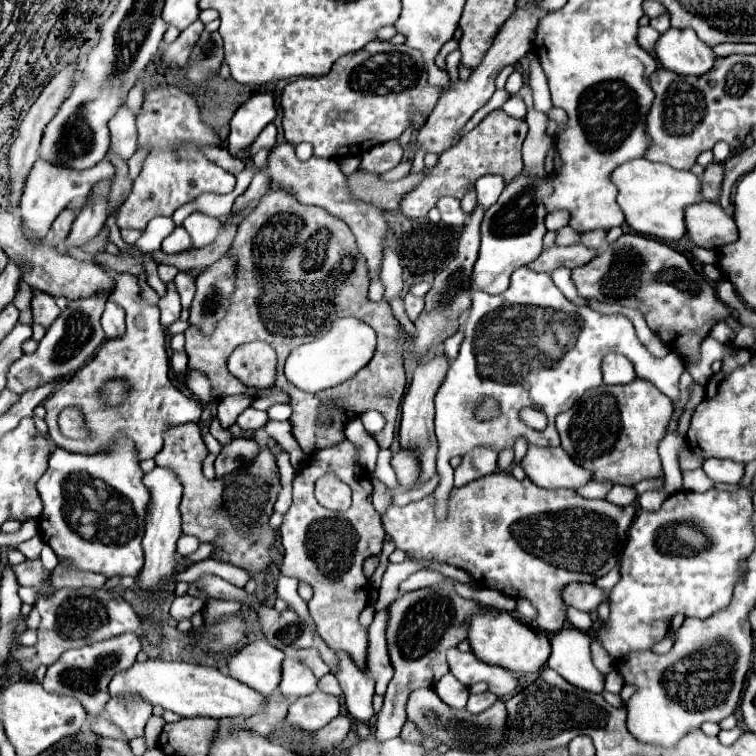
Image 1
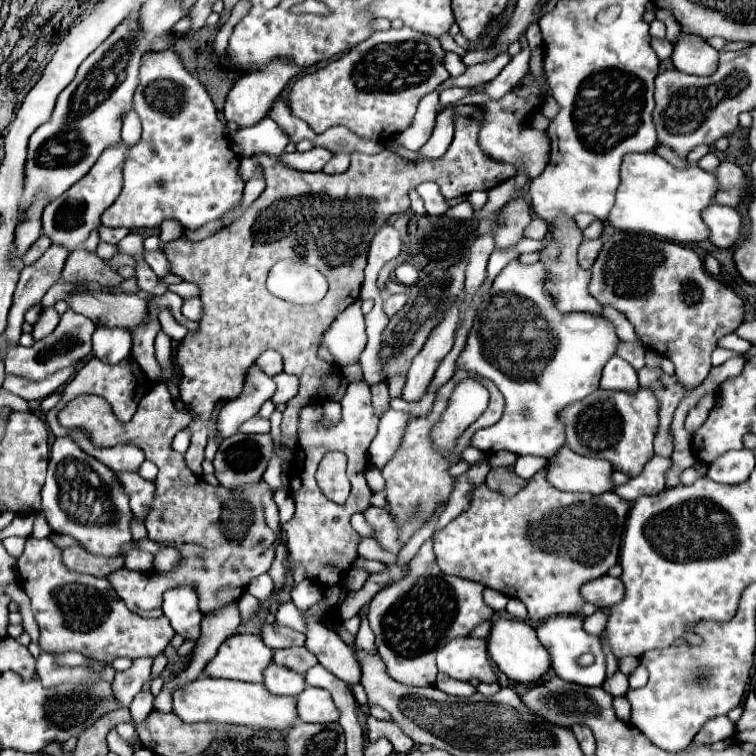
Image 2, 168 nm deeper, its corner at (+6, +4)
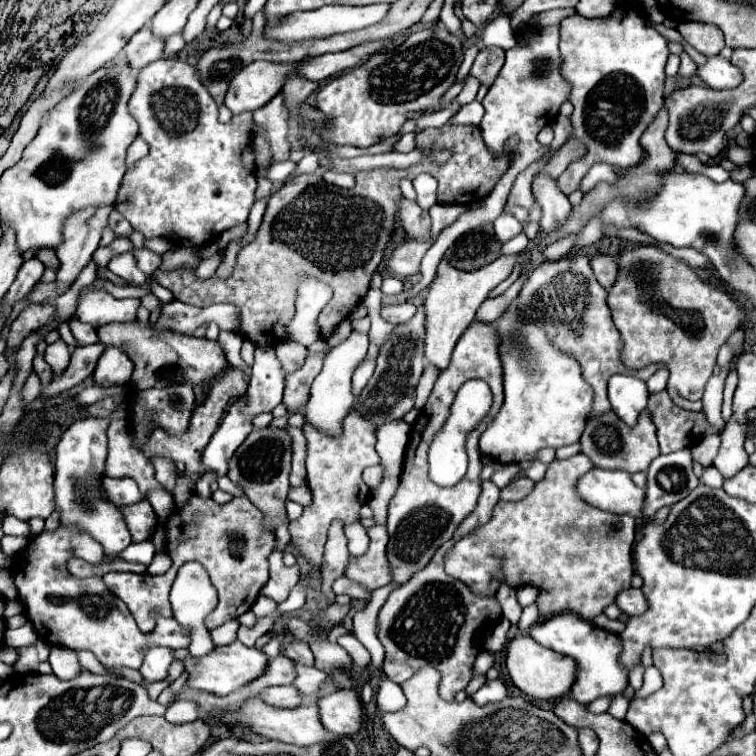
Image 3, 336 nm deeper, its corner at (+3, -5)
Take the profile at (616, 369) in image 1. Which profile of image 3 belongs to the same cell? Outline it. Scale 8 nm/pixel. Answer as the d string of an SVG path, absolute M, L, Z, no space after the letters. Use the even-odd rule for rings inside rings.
M618 373L608 379L608 399L612 403L612 411L616 411L616 415L628 425L636 423L636 417L646 407L646 397L646 383L638 377Z

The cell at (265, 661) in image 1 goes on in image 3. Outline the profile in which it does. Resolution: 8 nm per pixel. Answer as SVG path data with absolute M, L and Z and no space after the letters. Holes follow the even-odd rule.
M234 641L226 647L216 647L214 651L210 651L204 657L184 659L184 669L190 673L186 685L192 689L214 693L214 695L230 695L236 689L250 685L250 681L254 681L254 677L260 677L266 671L268 661L270 661L268 655L262 653L260 649L246 647L240 641Z

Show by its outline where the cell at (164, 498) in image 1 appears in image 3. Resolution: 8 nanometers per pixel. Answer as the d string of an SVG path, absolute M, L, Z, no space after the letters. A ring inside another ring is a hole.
M104 477L104 489L106 489L106 495L110 497L110 501L116 503L118 507L134 505L144 499L142 491L138 489L138 483L130 481L128 477L122 477L122 479Z

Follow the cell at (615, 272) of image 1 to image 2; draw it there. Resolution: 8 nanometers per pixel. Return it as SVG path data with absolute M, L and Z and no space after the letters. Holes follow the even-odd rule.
M615 232L603 244L591 274L591 296L619 310L635 326L637 340L645 348L669 358L685 388L697 388L707 378L717 340L743 322L743 300L715 280L691 248L667 240Z

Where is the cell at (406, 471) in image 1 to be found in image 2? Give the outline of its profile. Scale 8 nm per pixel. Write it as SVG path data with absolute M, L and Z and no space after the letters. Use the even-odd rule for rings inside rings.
M457 370L453 378L451 378L445 386L441 386L441 388L437 390L437 398L435 398L435 402L433 402L431 412L429 412L425 418L413 418L413 420L409 422L407 432L405 432L405 436L403 436L403 442L401 442L399 450L395 452L393 460L383 468L383 478L387 480L387 488L385 488L387 506L389 506L391 516L393 516L395 522L399 524L399 540L401 540L401 544L407 544L407 540L435 514L437 506L439 506L439 504L445 504L445 502L449 500L451 488L453 488L453 484L455 484L455 478L449 474L449 468L451 468L455 462L461 460L461 452L469 446L471 436L473 436L479 428L487 428L487 426L495 424L495 422L501 418L501 414L503 414L505 402L503 402L501 392L497 390L497 386L495 386L491 380L479 376L479 382L483 382L483 384L489 388L489 392L491 392L489 408L487 408L487 410L483 412L483 416L481 416L475 424L471 424L471 426L467 428L467 432L459 438L459 444L455 446L455 452L451 454L451 460L443 460L441 456L435 456L435 448L431 448L431 440L427 440L427 434L429 434L429 430L431 430L431 424L435 424L435 420L439 420L439 416L441 416L443 408L447 406L447 400L449 400L449 396L451 396L455 384L464 378L474 377L474 375L477 374L465 370Z

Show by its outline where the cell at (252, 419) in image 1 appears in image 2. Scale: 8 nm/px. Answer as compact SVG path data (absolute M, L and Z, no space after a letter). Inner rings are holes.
M251 366L241 394L237 398L227 400L219 412L217 418L219 436L227 438L237 434L239 426L253 418L259 412L261 404L269 400L273 394L275 394L273 376L267 376L259 366Z

